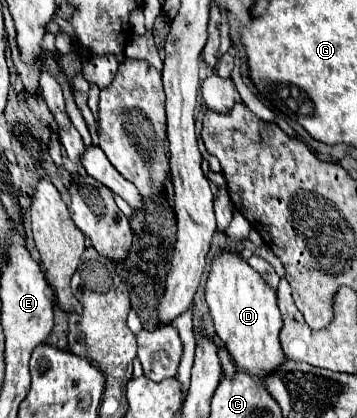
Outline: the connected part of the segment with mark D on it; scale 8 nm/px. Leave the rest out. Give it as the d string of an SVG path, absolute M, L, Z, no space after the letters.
M219 248L215 252L205 284L205 300L215 324L215 334L239 368L263 380L265 374L275 372L283 364L285 354L281 352L279 344L283 322L277 308L277 294L271 290L271 286L267 286L267 282L263 282L257 270L247 266L247 260L243 260L241 254L227 248Z

